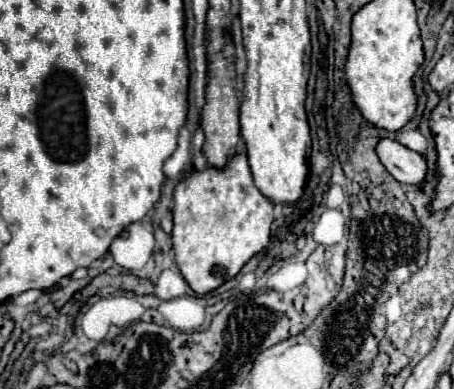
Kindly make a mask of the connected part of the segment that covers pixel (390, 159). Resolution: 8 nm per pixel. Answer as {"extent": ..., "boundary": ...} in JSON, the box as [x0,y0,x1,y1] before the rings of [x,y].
{"extent":[378,140,428,186],"boundary":[[[380,140],[378,148],[378,158],[384,164],[384,168],[400,182],[400,184],[412,184],[412,186],[422,186],[424,176],[428,172],[426,160],[412,152],[410,148],[394,142],[394,140]]]}

